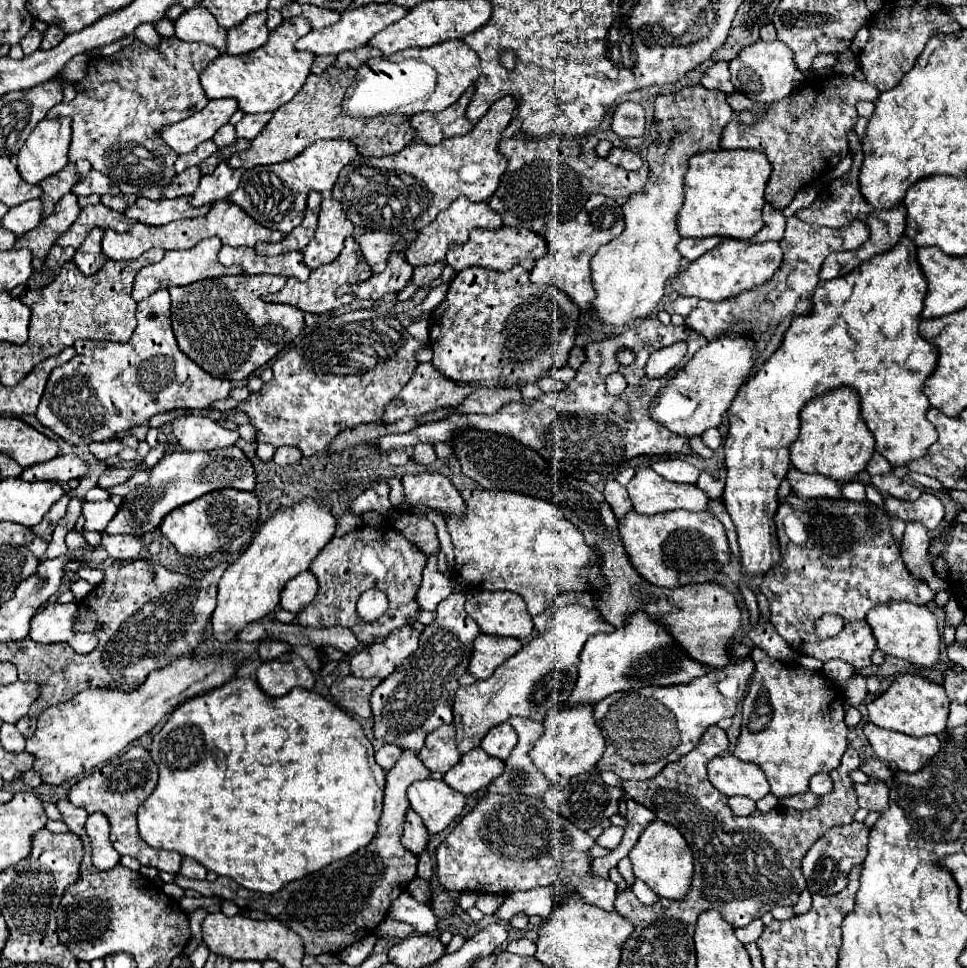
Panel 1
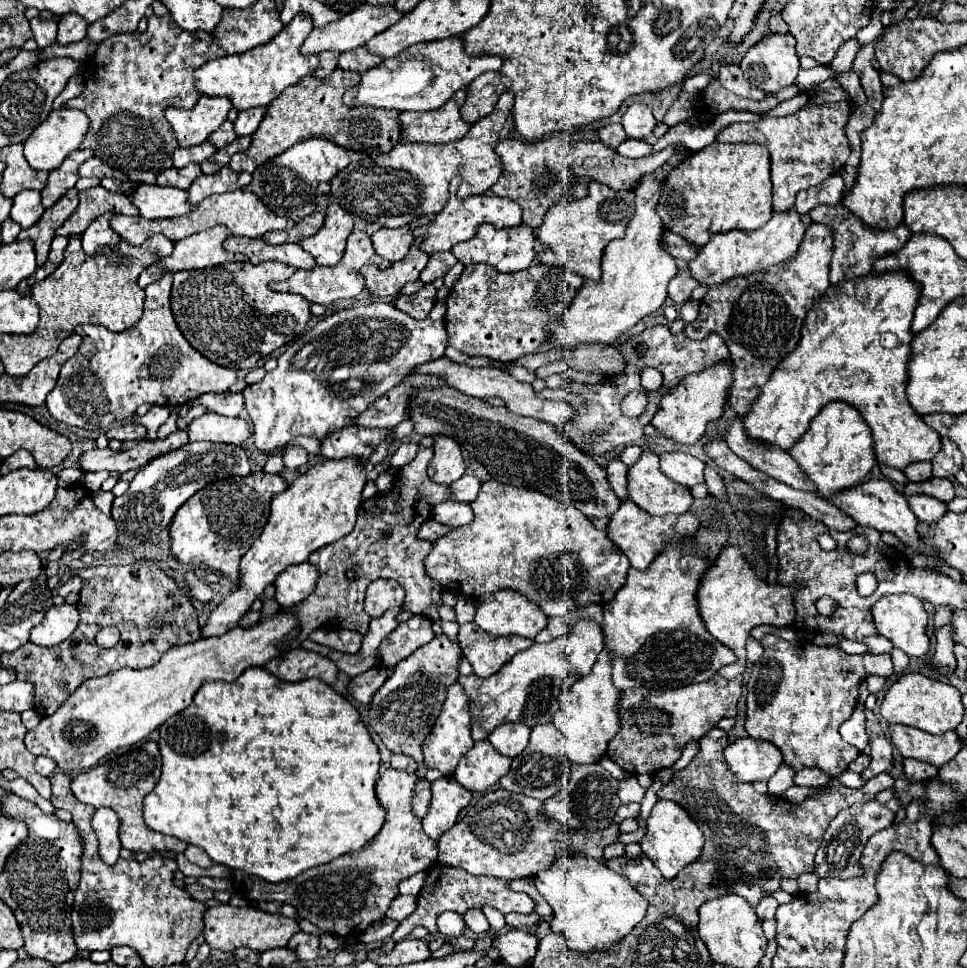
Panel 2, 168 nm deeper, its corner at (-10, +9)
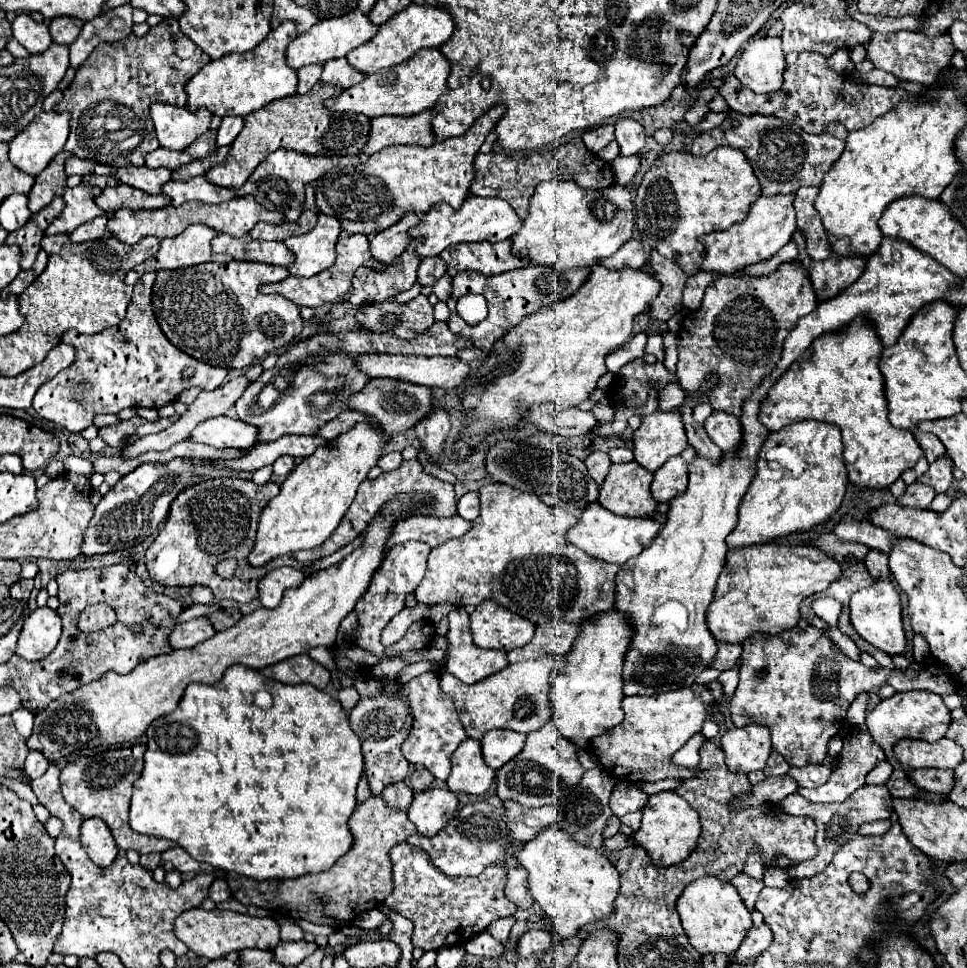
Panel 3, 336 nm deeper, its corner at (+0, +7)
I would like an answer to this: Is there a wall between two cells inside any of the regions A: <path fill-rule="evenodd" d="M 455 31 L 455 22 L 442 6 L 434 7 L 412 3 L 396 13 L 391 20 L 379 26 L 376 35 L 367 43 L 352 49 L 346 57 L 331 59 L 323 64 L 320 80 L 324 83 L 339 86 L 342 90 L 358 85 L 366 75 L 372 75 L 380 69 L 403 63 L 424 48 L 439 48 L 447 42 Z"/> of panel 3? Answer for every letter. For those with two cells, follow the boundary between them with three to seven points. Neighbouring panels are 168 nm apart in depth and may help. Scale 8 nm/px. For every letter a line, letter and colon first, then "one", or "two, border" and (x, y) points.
A: two, border (346, 57), (347, 62), (365, 76)

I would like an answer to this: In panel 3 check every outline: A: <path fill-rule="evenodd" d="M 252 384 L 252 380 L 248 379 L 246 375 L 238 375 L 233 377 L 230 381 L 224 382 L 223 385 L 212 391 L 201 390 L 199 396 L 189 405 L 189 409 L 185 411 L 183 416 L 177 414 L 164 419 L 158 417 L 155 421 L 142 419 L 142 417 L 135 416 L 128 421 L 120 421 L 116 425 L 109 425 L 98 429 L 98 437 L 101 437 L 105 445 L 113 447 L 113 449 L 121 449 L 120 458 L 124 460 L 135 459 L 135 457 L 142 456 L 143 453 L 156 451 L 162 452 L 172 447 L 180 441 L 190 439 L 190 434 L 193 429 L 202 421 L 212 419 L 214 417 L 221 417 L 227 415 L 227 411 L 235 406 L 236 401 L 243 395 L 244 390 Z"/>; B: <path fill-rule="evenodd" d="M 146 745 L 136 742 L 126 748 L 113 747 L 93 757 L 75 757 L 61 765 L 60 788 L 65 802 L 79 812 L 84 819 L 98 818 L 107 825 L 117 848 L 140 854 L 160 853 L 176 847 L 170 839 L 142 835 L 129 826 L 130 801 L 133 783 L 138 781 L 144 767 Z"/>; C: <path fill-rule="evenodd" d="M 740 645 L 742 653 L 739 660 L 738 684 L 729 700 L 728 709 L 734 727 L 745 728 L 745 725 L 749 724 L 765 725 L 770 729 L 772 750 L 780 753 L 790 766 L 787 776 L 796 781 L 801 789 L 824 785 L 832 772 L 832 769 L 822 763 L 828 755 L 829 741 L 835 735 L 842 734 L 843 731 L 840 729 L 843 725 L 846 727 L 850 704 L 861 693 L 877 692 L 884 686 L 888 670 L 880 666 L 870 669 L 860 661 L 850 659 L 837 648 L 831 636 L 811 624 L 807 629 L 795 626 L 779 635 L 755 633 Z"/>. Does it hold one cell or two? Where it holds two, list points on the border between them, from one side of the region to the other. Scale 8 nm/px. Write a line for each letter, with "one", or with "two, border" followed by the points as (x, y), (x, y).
A: two, border (180, 417), (167, 428), (146, 434), (128, 444), (122, 450)
B: one
C: two, border (821, 762), (805, 765), (790, 767)

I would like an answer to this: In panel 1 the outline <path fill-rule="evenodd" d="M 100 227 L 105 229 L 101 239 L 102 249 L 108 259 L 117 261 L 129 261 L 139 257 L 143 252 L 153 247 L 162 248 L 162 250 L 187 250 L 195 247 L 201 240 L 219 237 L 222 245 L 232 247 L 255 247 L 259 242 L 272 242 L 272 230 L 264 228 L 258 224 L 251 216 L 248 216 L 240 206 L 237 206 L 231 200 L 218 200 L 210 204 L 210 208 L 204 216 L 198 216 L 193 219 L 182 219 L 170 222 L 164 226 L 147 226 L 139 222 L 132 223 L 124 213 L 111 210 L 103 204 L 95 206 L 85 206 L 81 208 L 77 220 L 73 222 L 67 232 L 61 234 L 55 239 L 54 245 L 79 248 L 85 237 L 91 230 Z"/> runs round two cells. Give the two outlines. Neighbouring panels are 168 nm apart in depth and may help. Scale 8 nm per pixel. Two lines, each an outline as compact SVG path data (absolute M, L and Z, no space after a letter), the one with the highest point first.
M218 200L210 204L210 208L204 216L193 219L182 219L170 222L164 226L147 226L139 222L132 223L128 232L115 232L105 230L101 239L102 249L108 259L117 261L129 261L139 257L143 252L153 247L162 250L187 250L195 247L201 240L219 237L222 245L232 247L255 247L259 242L272 242L272 230L258 224L251 216L248 216L240 206L231 200Z
M95 204L95 206L85 206L81 208L77 220L73 222L71 228L67 232L61 234L55 239L54 245L79 248L85 237L89 235L91 230L100 227L105 230L115 230L115 232L128 232L132 226L130 219L124 213L111 210L103 206L103 204Z

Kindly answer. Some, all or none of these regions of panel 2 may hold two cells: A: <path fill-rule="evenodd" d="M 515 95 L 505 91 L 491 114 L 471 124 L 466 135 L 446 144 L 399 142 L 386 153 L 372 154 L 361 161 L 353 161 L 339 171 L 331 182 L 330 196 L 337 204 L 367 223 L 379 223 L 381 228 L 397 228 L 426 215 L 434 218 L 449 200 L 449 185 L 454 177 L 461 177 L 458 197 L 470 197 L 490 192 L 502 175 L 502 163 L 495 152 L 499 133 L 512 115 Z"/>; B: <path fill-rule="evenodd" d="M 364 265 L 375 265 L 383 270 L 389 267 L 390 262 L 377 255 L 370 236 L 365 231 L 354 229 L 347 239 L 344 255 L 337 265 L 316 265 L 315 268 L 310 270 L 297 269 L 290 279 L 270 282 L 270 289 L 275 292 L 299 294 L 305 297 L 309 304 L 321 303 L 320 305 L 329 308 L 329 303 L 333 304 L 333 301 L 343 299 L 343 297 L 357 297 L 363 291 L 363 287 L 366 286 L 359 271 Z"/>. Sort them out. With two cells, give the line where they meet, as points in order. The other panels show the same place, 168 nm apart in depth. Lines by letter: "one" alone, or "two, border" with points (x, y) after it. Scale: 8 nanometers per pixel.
A: one
B: one

